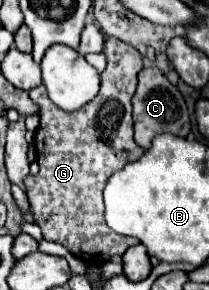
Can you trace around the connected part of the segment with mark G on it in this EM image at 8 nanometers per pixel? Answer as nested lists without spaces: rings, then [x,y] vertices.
[[[116,38],[104,40],[102,54],[108,60],[106,70],[100,74],[102,86],[98,96],[84,108],[64,112],[50,102],[44,86],[30,90],[30,100],[40,108],[40,126],[34,134],[40,172],[24,180],[30,210],[46,240],[64,244],[72,254],[86,262],[106,262],[138,244],[136,238],[120,236],[104,224],[102,190],[108,176],[144,154],[132,138],[130,104],[136,90],[136,76],[142,70],[142,54]]]

